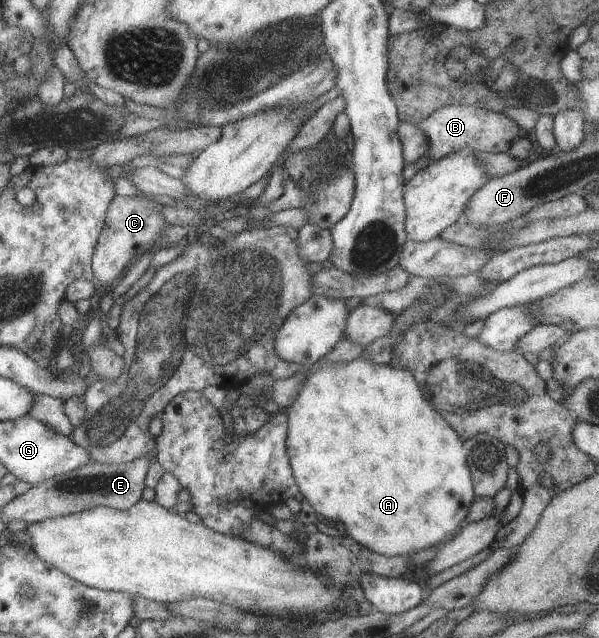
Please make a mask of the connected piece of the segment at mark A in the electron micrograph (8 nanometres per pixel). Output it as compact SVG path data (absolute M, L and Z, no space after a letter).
M360 357L349 363L321 365L319 362L309 367L308 376L300 387L300 394L285 410L288 415L288 434L286 439L287 455L299 491L317 511L321 519L341 520L341 528L347 528L347 535L358 544L365 544L372 552L387 557L414 555L443 542L454 532L467 526L470 508L475 500L472 475L466 460L464 441L459 434L439 415L439 412L423 397L419 384L407 370L389 365L375 365Z

